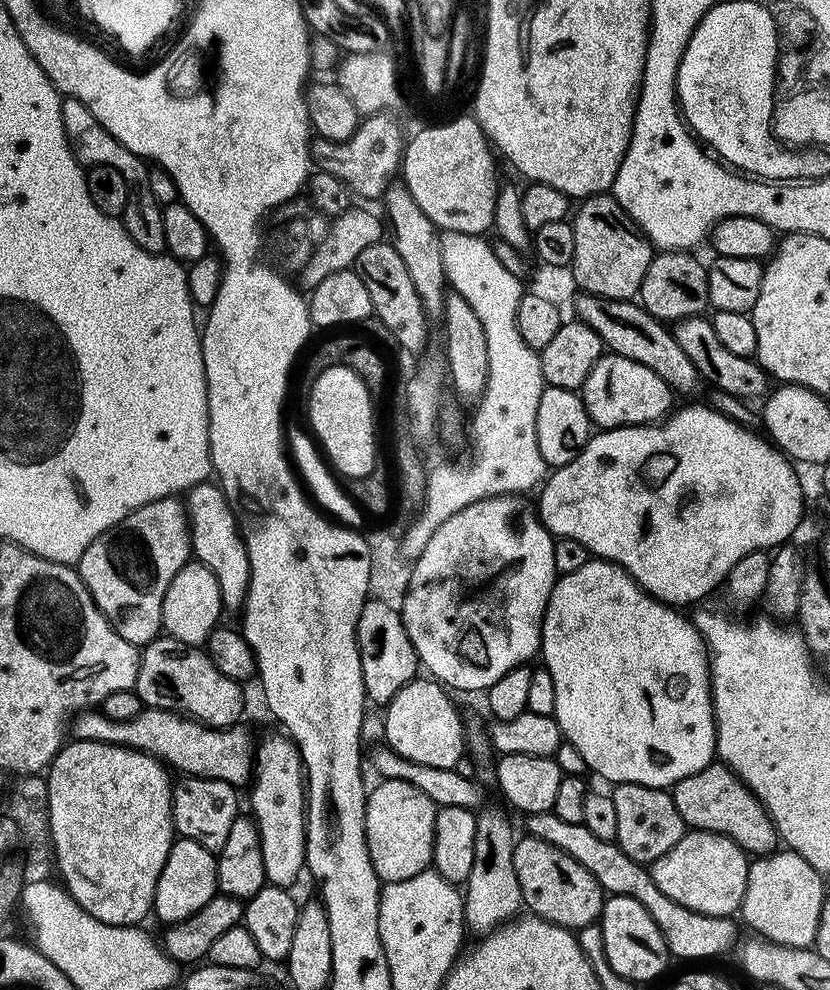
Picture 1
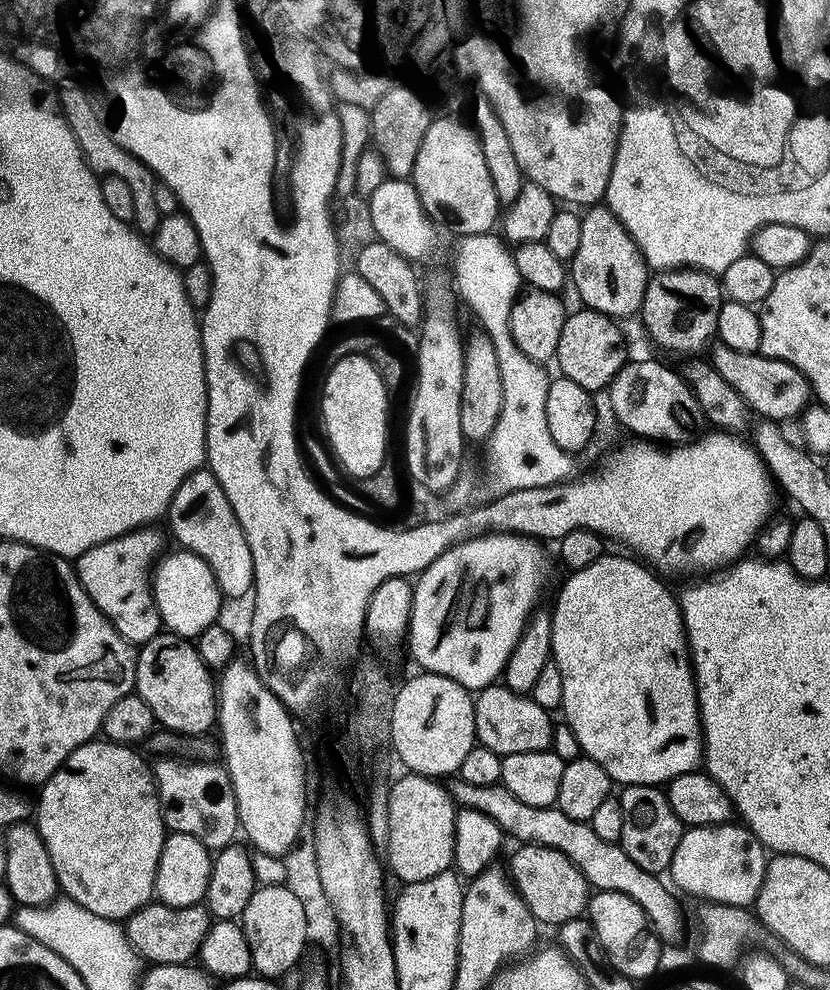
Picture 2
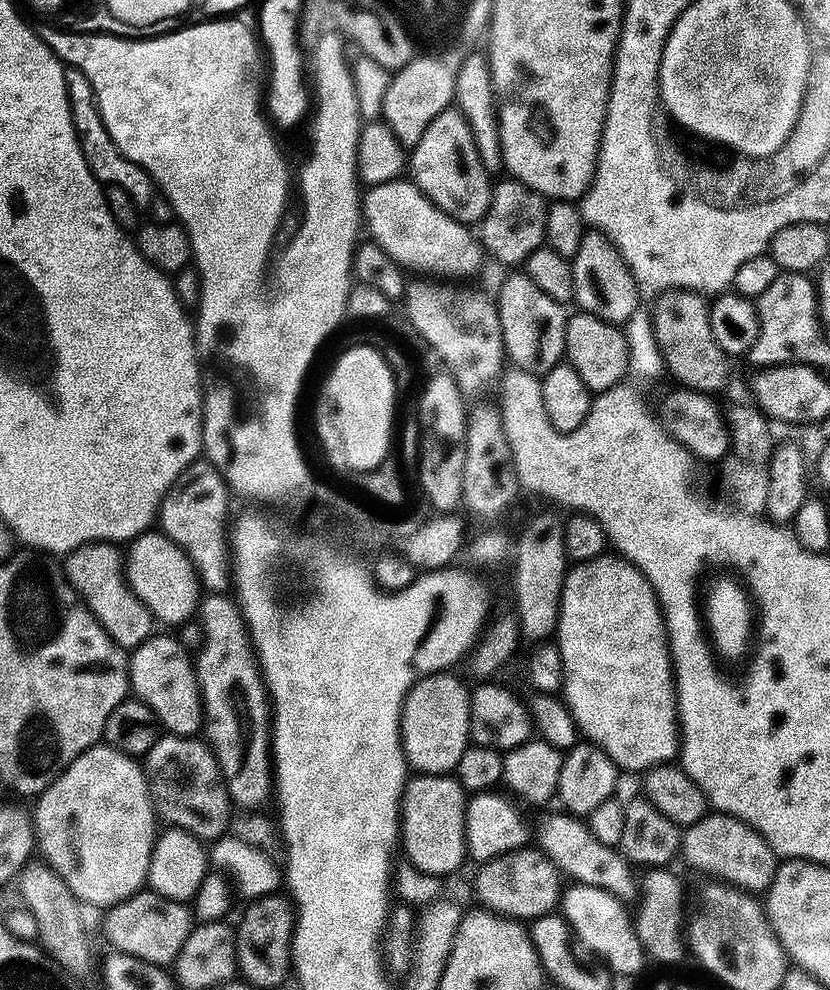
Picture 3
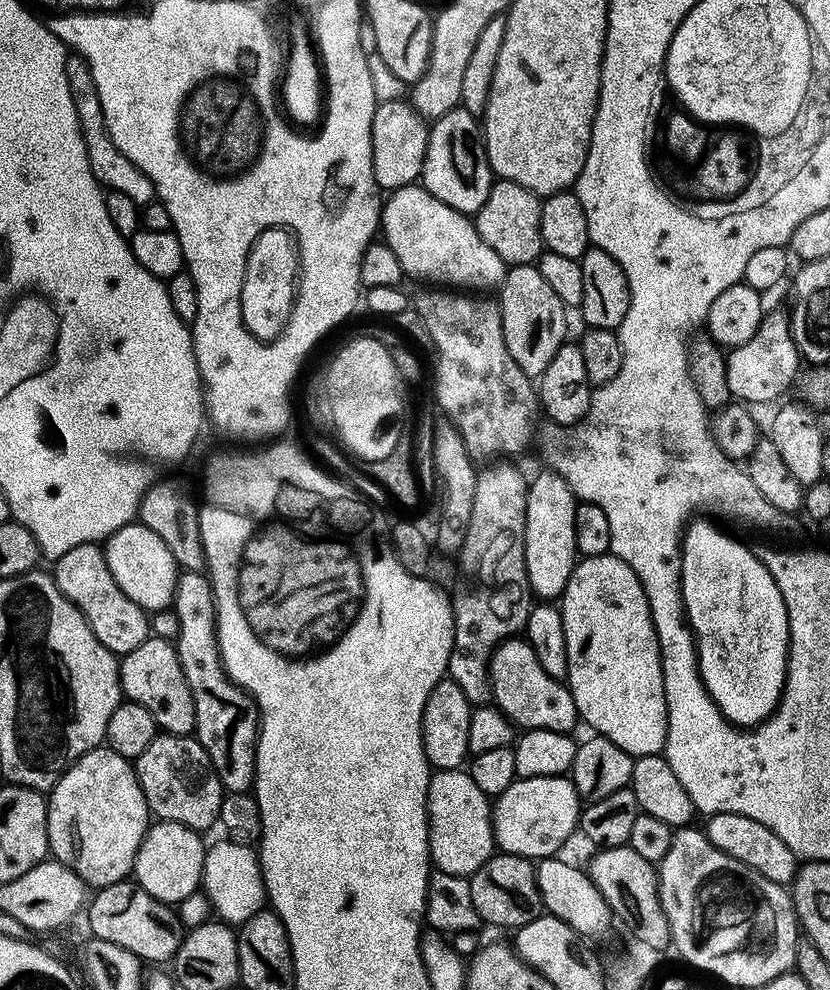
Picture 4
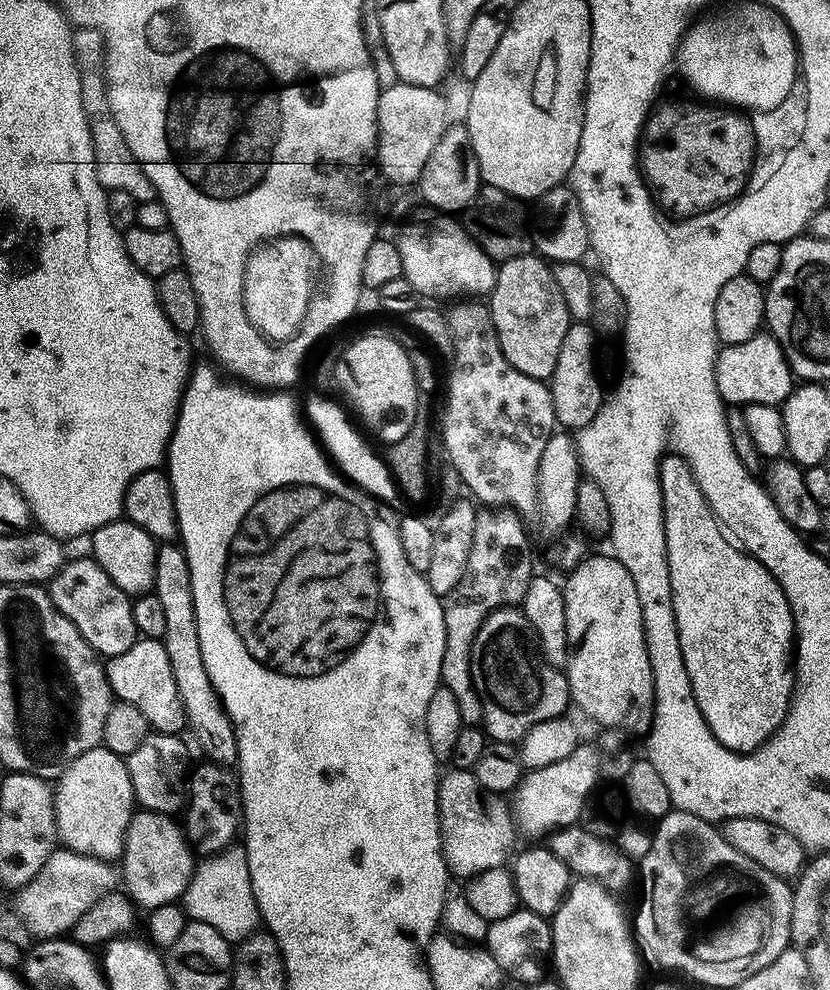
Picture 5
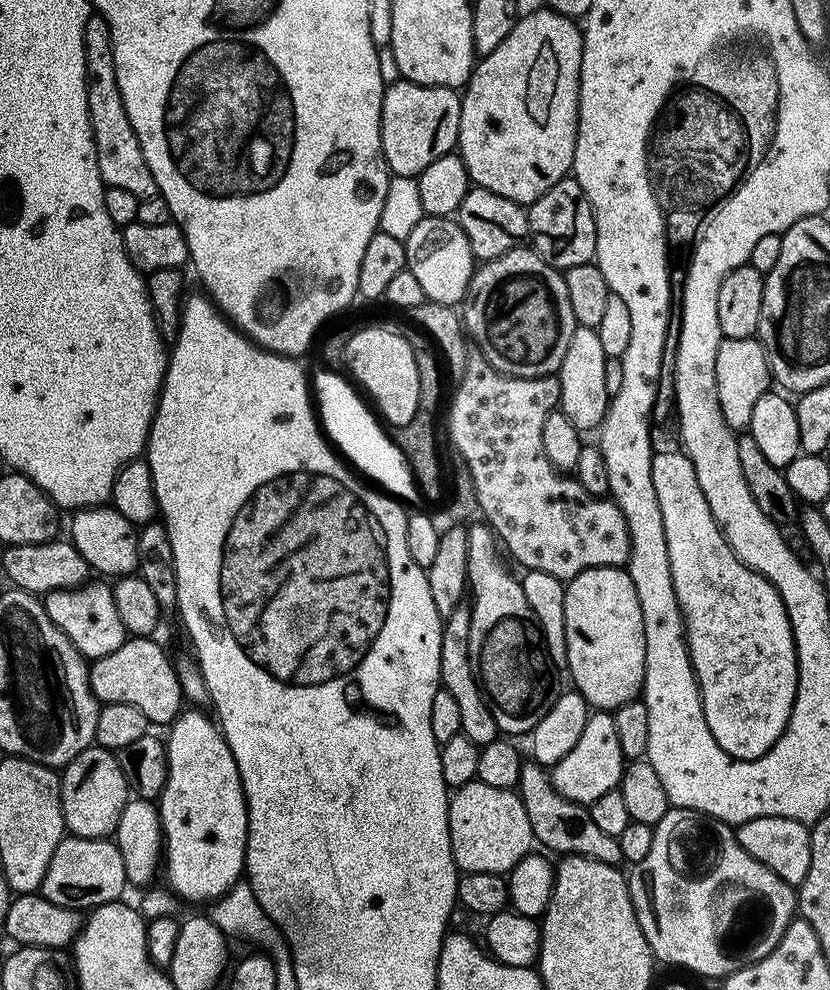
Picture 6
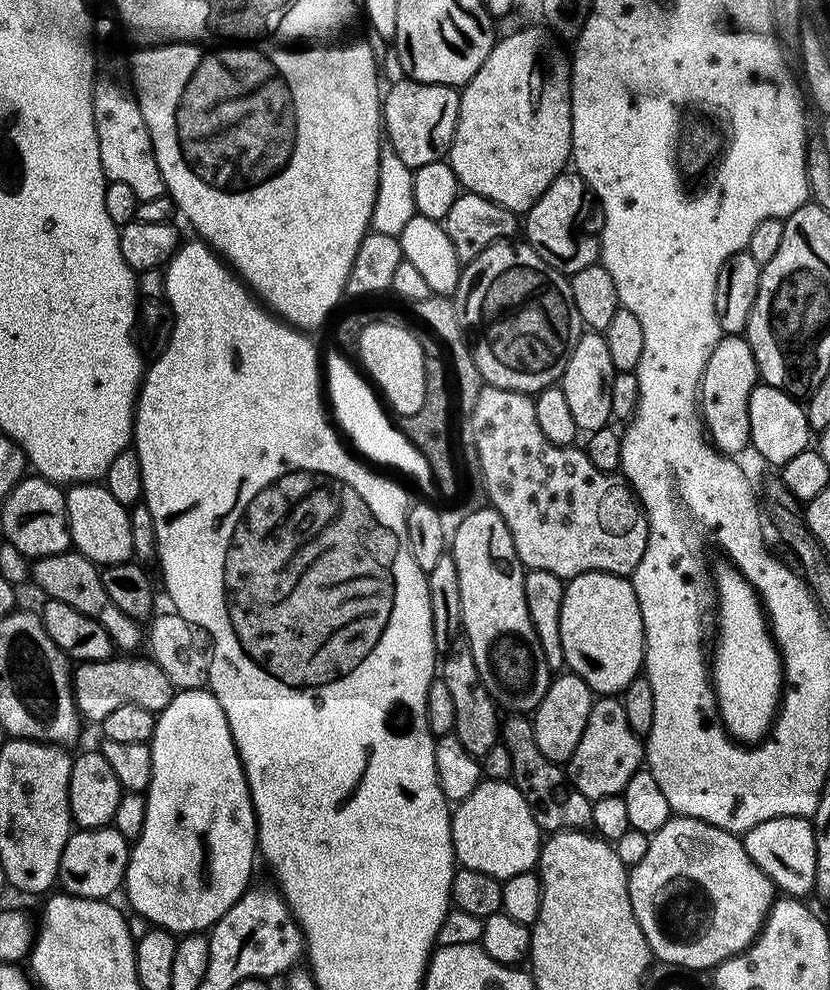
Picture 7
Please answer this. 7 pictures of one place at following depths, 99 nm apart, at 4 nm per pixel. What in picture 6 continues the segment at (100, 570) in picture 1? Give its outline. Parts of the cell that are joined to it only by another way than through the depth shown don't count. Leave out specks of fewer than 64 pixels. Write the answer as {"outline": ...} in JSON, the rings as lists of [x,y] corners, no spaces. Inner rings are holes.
{"outline":[[[85,582],[79,588],[63,588],[47,593],[43,597],[46,614],[50,614],[50,622],[70,638],[74,647],[89,661],[101,660],[106,654],[114,654],[118,646],[129,639],[130,633],[122,626],[122,617],[118,614],[118,606],[114,602],[112,584],[92,584]]]}

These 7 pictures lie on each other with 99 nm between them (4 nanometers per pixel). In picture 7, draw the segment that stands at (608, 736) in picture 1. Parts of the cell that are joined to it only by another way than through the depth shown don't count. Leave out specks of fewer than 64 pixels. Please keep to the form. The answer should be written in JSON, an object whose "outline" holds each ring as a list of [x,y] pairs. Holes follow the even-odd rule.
{"outline":[[[587,572],[567,581],[562,598],[560,633],[565,665],[575,675],[581,676],[593,693],[623,693],[624,688],[641,675],[644,667],[644,623],[642,610],[638,610],[638,598],[629,577],[615,576],[609,572]]]}

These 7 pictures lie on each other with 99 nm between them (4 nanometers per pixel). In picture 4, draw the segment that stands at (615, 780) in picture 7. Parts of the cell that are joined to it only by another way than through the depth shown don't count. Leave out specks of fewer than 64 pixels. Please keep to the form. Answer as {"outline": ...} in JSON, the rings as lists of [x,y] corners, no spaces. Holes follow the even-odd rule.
{"outline":[[[567,775],[547,776],[546,778],[517,778],[513,784],[506,786],[506,790],[502,795],[495,797],[494,803],[492,804],[492,833],[496,839],[496,848],[499,849],[500,852],[509,852],[511,856],[522,856],[525,860],[531,860],[533,862],[539,862],[555,857],[557,853],[559,853],[556,851],[571,838],[572,832],[574,836],[574,833],[577,831],[580,823],[581,807],[582,801],[580,795],[576,793],[576,788],[572,785],[572,781]]]}

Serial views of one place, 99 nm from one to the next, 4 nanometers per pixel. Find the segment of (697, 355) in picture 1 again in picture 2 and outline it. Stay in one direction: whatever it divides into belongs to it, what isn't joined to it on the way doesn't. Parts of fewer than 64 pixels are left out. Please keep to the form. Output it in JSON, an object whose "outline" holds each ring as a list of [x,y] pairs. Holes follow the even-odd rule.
{"outline":[[[716,342],[711,345],[710,363],[722,379],[728,382],[738,394],[747,402],[749,409],[756,412],[758,417],[765,421],[781,422],[799,417],[804,409],[809,407],[812,387],[805,376],[790,366],[788,362],[782,362],[778,358],[762,356],[759,352],[739,352],[730,350],[730,346]]]}

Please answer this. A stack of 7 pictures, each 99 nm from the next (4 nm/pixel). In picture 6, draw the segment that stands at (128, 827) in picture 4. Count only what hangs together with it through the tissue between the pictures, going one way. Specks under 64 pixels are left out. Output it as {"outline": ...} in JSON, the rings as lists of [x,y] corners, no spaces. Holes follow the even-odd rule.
{"outline":[[[99,746],[87,748],[62,769],[60,801],[64,807],[64,827],[73,836],[111,837],[129,799],[128,777],[115,751]]]}

